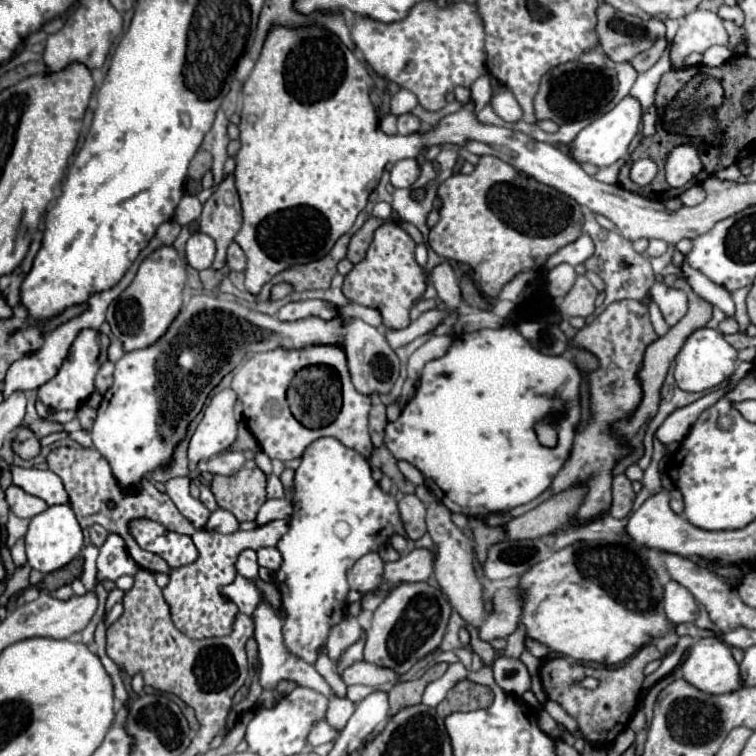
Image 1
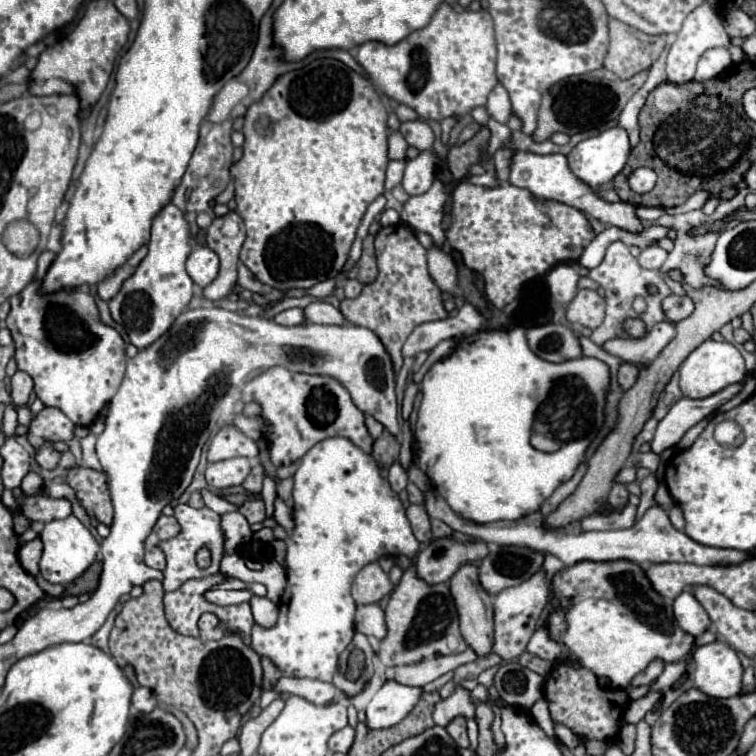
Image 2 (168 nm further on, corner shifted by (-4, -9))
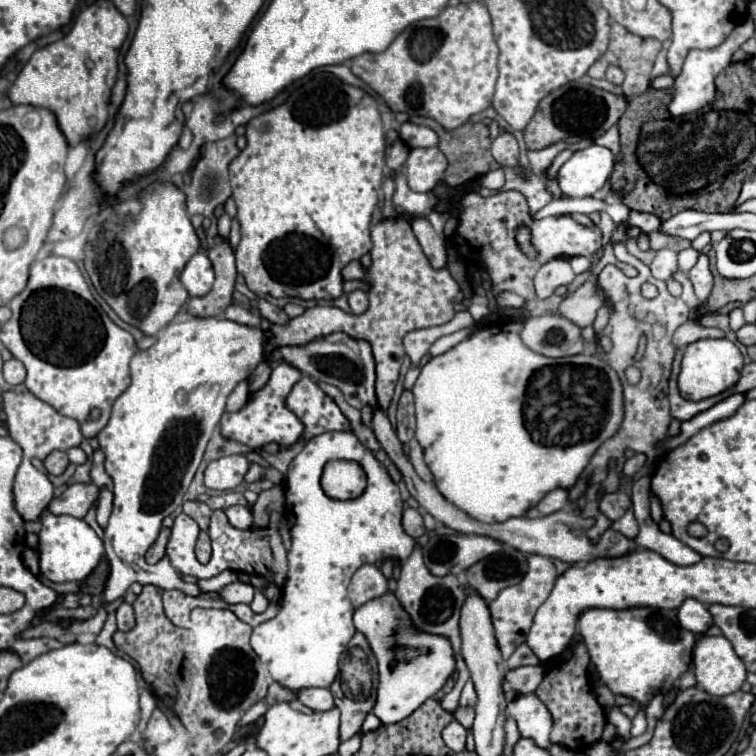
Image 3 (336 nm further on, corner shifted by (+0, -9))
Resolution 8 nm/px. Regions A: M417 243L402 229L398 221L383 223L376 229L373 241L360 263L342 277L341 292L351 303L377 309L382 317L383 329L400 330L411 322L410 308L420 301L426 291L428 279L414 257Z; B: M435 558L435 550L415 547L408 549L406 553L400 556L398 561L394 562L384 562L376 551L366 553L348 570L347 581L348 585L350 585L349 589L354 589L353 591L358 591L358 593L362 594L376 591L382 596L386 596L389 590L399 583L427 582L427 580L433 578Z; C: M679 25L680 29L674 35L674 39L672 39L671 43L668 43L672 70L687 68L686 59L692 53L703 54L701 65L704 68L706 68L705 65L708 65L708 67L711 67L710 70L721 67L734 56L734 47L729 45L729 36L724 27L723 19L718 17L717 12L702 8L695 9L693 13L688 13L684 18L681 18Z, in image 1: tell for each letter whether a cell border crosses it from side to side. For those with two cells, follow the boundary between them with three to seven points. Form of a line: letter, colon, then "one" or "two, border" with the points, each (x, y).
A: one
B: two, border (385, 562), (382, 579), (376, 591)
C: two, border (732, 50), (721, 44), (713, 44), (703, 54)

